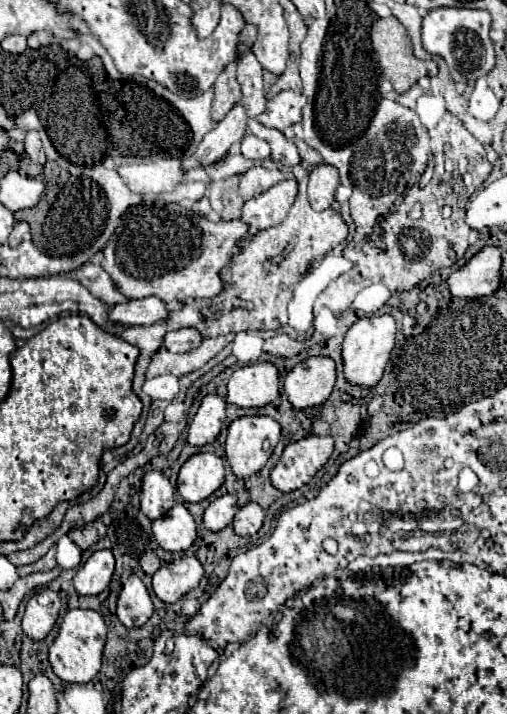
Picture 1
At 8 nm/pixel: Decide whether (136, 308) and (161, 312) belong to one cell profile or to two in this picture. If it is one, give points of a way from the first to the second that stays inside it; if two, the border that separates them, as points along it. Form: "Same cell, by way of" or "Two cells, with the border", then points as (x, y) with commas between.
Same cell, by way of (150, 307)

